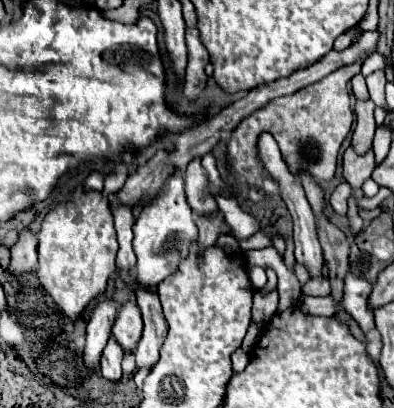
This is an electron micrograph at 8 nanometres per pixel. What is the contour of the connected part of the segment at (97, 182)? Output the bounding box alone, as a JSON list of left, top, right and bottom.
[84,173,102,193]

